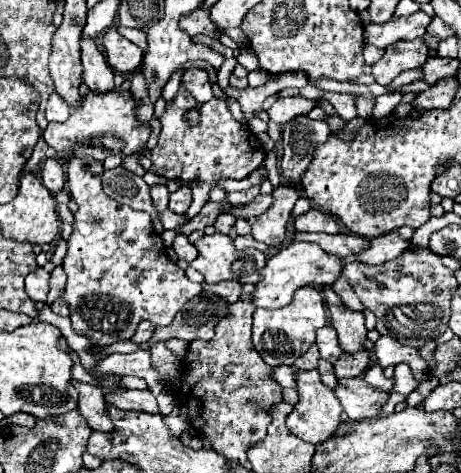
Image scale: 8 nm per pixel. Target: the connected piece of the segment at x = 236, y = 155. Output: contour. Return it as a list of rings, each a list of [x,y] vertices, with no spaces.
[[[179,89],[175,99],[167,103],[165,113],[161,115],[161,133],[159,141],[151,151],[153,171],[161,177],[173,181],[205,181],[219,183],[221,179],[245,179],[251,171],[259,169],[265,159],[265,149],[257,137],[243,125],[239,125],[223,99],[211,99],[199,105],[201,119],[199,125],[189,127],[183,119],[183,113],[191,107],[197,107],[197,101],[187,89]]]

